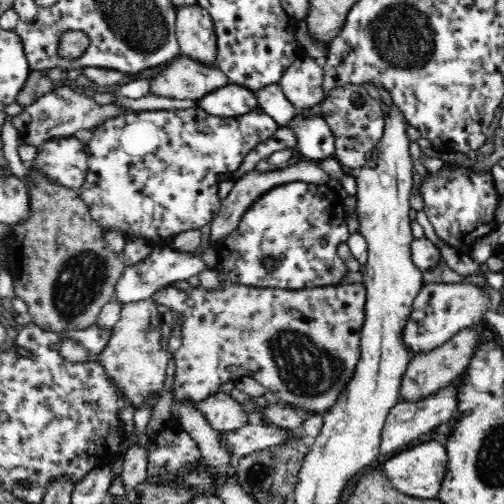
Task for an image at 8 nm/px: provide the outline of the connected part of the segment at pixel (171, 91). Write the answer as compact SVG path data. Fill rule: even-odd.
M179 56L152 78L150 93L178 100L197 100L228 83L228 77L217 64L207 65Z

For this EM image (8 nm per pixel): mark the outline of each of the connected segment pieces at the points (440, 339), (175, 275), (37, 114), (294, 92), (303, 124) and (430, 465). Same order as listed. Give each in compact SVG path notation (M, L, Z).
M425 284L414 300L412 313L404 326L404 345L412 356L427 353L442 346L463 328L482 323L487 311L492 311L492 302L486 290L476 284Z
M168 244L162 247L156 247L151 250L151 256L142 260L140 263L124 268L122 277L118 279L114 289L113 299L120 305L128 302L139 302L140 300L151 299L155 292L161 288L170 287L177 281L189 279L196 276L206 269L206 264L195 254L182 253L172 250Z
M71 87L56 88L50 94L41 96L30 106L23 106L22 112L12 117L12 126L18 131L18 143L32 144L43 148L52 140L74 137L78 130L94 129L109 118L120 116L127 112L115 104L100 106L89 94L80 94Z
M300 56L284 71L279 85L297 109L312 108L323 100L324 73L321 61Z
M298 114L294 118L290 118L288 124L284 124L284 127L290 127L294 131L294 137L296 137L296 146L300 154L308 156L311 160L327 159L328 157L334 157L336 152L336 139L328 127L328 123L322 116L310 116L310 118L302 118Z
M426 441L401 452L395 452L383 462L382 473L392 486L405 495L417 499L436 499L447 467L447 450L438 441Z

